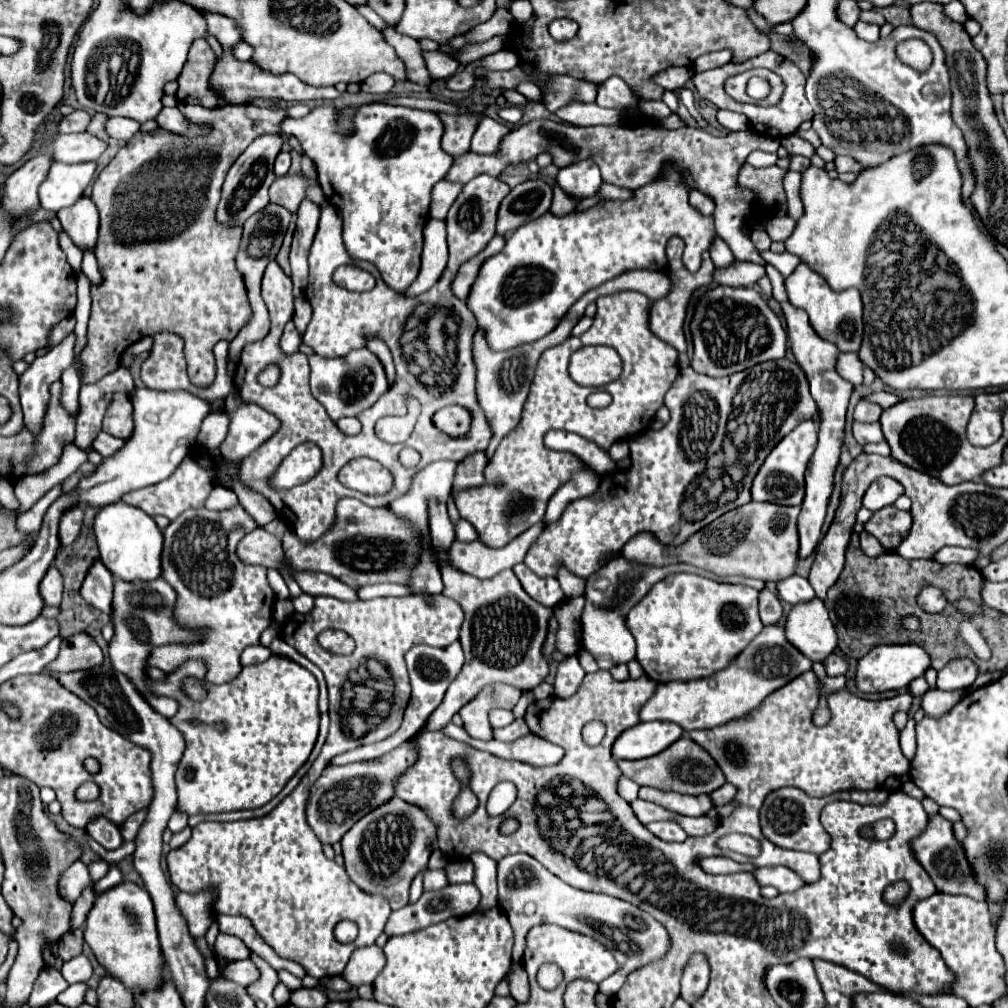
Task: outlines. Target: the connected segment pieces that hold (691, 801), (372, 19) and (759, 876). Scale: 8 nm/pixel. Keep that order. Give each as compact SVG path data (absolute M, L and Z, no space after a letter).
M641 787L639 799L651 801L655 805L665 807L667 811L673 811L677 815L687 815L687 817L705 815L713 807L709 795L691 797L691 795L679 795L679 793L673 793L673 791L659 791L659 789L653 789L653 787Z
M357 5L357 11L359 11L373 27L377 27L377 29L385 29L385 27L387 27L387 23L383 23L367 5Z
M759 867L753 871L755 879L759 885L771 885L775 887L779 893L787 893L787 891L797 891L799 887L803 887L805 883L797 877L795 871L791 871L789 867Z

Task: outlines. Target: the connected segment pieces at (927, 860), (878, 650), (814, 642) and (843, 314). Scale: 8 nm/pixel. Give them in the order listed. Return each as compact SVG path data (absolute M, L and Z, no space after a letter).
M931 815L929 821L927 821L927 827L923 829L923 833L919 837L911 839L911 851L913 851L915 859L921 863L921 867L929 873L929 877L935 883L939 893L967 895L967 897L973 897L977 901L985 899L985 889L975 883L975 879L971 875L971 867L965 859L963 847L953 837L951 821L943 819L941 815Z
M879 645L879 647L873 647L865 657L861 657L857 661L855 685L857 685L857 689L861 689L865 693L903 689L913 679L921 677L929 665L931 665L931 659L919 645Z
M819 597L793 605L785 621L785 637L811 661L823 661L837 647L837 633Z
M801 263L787 279L785 279L789 301L805 309L811 321L811 327L817 331L819 337L831 341L837 345L839 351L857 351L863 339L863 321L861 321L861 295L857 289L847 289L843 293L837 293L829 289L827 281L811 271L805 263Z

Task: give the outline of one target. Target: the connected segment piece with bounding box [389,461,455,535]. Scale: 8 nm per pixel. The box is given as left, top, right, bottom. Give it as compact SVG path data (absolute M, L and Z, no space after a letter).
M435 461L427 465L415 479L407 493L407 497L399 497L395 503L391 503L391 511L399 517L411 523L413 529L417 529L421 535L425 533L425 509L429 507L429 497L435 497L437 501L447 501L451 491L451 481L455 475L455 463L449 461Z

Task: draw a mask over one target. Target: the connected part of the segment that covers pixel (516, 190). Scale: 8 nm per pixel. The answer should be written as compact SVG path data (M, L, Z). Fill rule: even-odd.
M541 179L523 181L509 191L509 195L501 201L499 217L497 217L497 235L507 235L517 227L537 219L547 213L551 207L553 191Z

